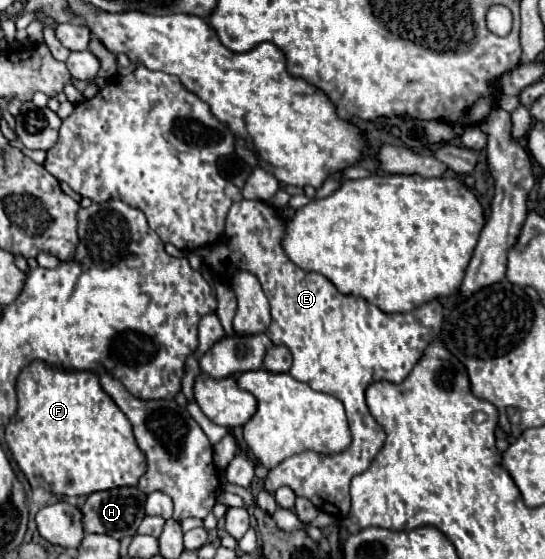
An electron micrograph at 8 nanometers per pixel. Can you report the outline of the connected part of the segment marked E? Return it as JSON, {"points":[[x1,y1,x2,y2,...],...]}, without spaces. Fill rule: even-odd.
{"points":[[237,201,229,209,221,241,201,247,199,255,211,275,221,281,229,283,239,269,249,269,257,275,271,305,267,335,273,343,285,343,293,355,289,375,315,391,335,395,347,411,353,441,345,451,335,455,319,455,313,451,297,453,269,471,265,489,275,493,287,485,297,497,309,499,319,511,345,519,351,507,351,479,369,467,385,441,383,427,367,409,365,391,375,381,401,383,409,375,429,343,439,337,443,305,439,299,431,299,407,313,383,313,361,297,343,295,327,277,305,273,289,261,279,245,283,225,277,209,265,201]]}

